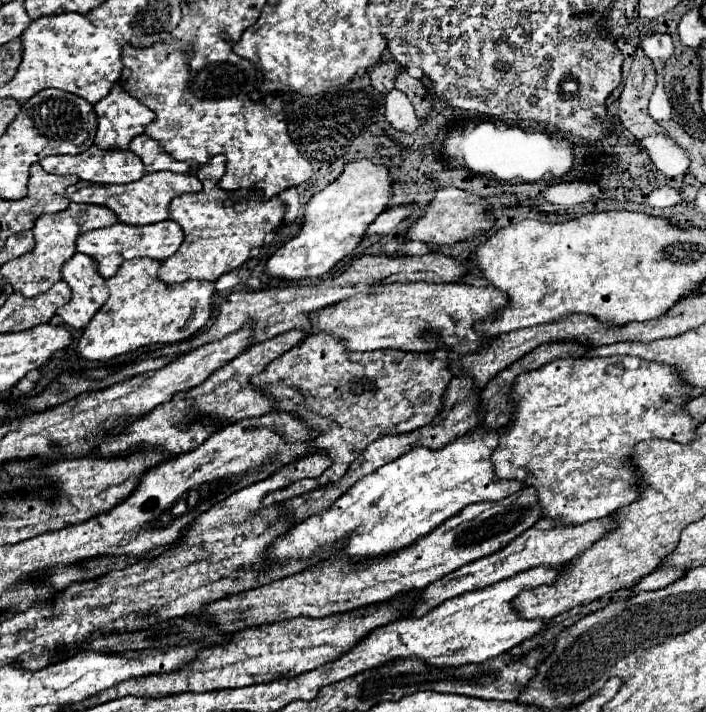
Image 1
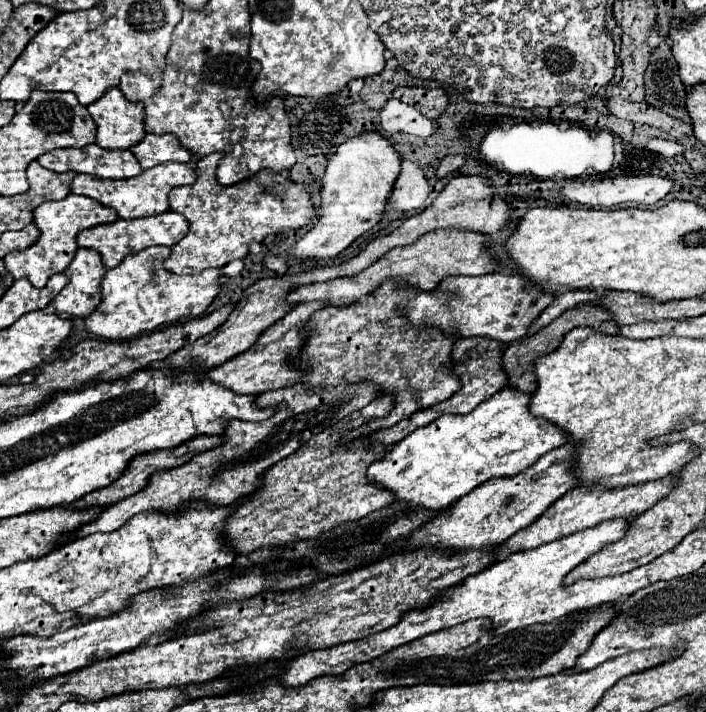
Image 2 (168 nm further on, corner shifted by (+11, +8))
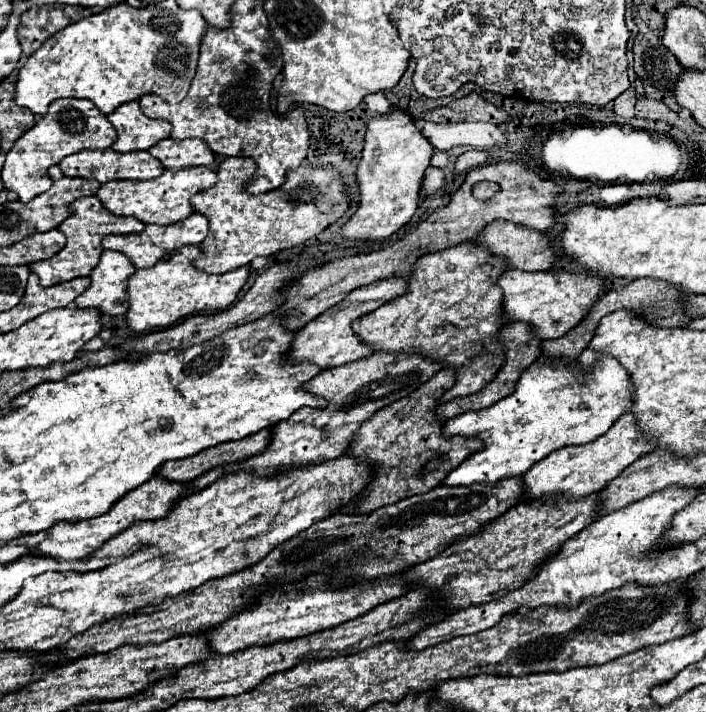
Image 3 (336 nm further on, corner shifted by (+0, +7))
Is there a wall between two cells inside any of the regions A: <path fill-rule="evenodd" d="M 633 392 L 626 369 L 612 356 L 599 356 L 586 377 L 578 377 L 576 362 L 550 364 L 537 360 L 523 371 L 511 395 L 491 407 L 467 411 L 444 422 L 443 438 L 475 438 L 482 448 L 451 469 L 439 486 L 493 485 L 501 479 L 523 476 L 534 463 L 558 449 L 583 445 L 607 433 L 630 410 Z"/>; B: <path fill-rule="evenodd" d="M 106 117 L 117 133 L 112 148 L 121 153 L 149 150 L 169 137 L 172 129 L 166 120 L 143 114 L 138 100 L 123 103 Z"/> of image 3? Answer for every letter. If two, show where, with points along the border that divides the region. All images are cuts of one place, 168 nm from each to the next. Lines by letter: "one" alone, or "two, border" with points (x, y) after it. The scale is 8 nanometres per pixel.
A: one
B: one

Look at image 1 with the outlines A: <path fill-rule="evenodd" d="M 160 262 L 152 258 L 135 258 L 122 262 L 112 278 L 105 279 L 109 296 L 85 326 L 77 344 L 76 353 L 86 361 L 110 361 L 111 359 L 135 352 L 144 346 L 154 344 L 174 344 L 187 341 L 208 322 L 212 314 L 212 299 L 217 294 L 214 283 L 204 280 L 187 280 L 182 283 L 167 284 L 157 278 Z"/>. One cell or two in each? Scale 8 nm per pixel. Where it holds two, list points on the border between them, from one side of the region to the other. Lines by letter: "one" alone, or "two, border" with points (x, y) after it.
A: one

